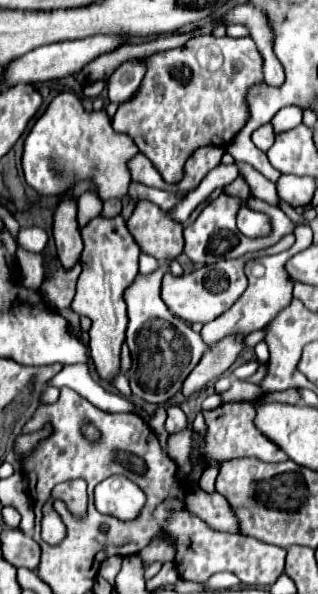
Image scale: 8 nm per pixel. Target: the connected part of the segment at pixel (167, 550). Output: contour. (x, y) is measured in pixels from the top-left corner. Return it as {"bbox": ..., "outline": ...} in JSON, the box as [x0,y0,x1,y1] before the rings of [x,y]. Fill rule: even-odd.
{"bbox":[139,542,175,566],"outline":[[[157,542],[155,546],[149,546],[147,550],[139,552],[143,566],[151,566],[153,562],[171,562],[173,556],[175,556],[175,550],[171,550],[171,546],[167,546],[167,542]]]}

